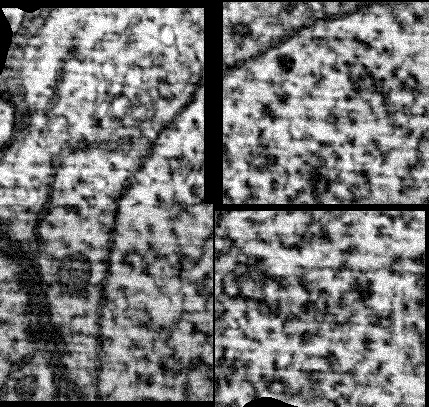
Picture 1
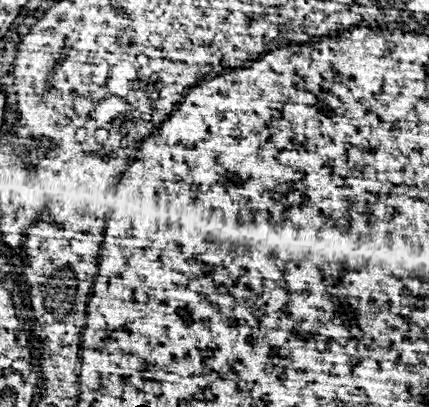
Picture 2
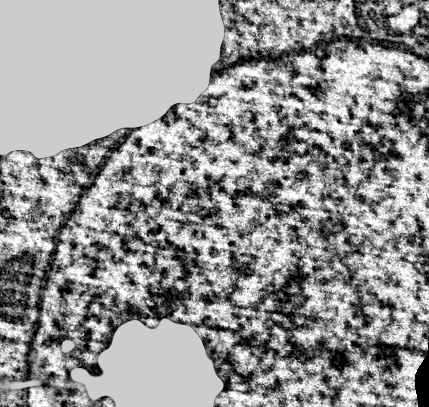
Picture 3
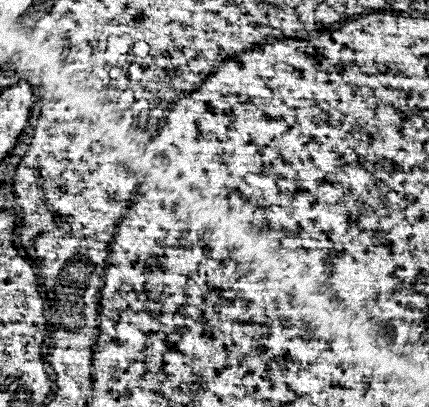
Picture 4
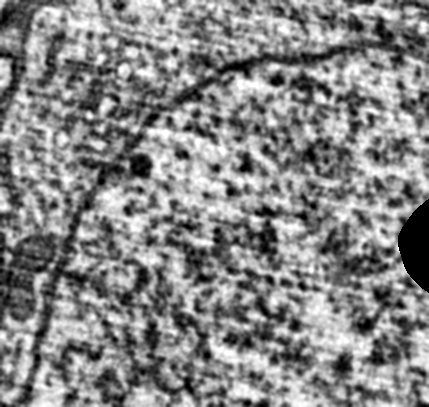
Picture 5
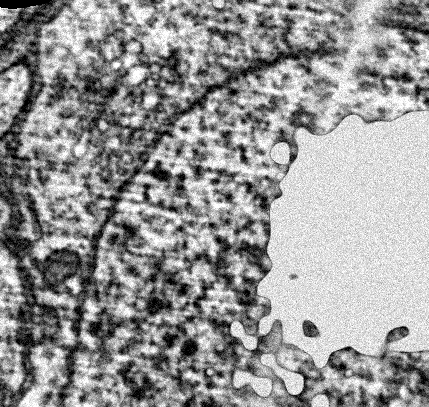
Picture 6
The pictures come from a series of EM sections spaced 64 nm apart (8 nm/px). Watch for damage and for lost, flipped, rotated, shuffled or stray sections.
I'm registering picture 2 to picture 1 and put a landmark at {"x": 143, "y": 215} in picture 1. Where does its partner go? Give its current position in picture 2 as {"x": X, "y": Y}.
{"x": 129, "y": 238}

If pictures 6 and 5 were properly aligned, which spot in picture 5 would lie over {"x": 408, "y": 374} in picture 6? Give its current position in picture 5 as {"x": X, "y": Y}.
{"x": 371, "y": 396}

